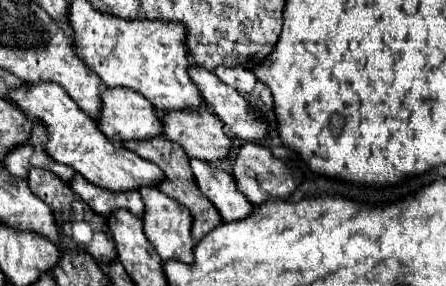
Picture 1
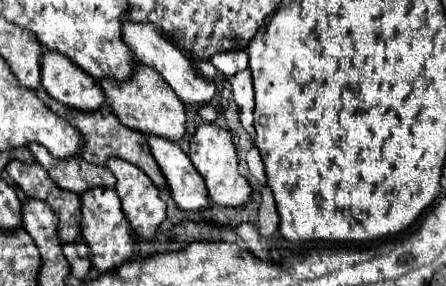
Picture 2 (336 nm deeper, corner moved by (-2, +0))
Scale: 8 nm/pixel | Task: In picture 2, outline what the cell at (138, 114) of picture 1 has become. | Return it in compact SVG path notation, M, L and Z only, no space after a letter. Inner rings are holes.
M47 48L41 58L41 84L51 98L79 112L95 112L107 102L99 82L75 68L67 56L47 52Z

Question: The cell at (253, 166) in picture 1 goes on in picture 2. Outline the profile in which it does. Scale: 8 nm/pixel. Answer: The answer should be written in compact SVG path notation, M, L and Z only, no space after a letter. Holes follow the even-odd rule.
M207 122L197 126L197 132L191 140L189 158L191 158L193 166L199 170L199 174L205 178L207 192L209 192L209 198L213 200L213 204L245 206L249 202L253 190L247 182L247 178L241 176L241 172L239 172L239 160L237 160L237 152L235 152L235 144L233 144L233 134L229 130L225 130L219 124L207 124Z

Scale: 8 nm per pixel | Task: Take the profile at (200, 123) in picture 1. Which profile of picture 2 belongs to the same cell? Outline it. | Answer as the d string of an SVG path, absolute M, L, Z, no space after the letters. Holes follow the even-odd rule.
M139 64L135 68L135 76L131 80L127 80L127 82L101 80L99 84L107 96L107 104L115 110L115 116L119 116L121 124L125 124L133 130L141 130L149 136L167 138L173 142L177 142L185 136L185 122L187 122L185 106L175 96L171 86L167 86L165 80L161 80L159 72L155 72L153 68Z

